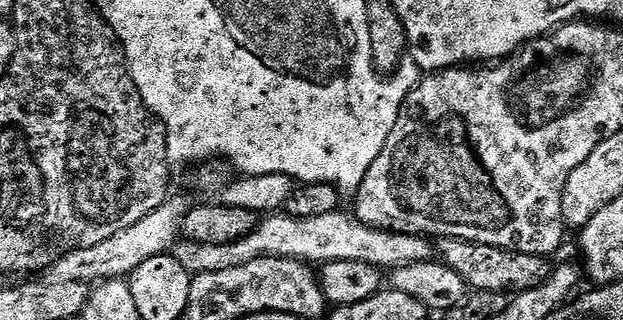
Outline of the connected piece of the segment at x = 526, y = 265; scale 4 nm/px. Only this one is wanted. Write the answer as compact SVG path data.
M443 238L437 245L437 257L448 268L452 268L452 272L456 272L456 276L460 276L460 280L464 280L470 290L497 294L531 290L540 285L552 269L551 263L546 263L549 261L541 254L525 254L499 246L465 242L459 238Z

